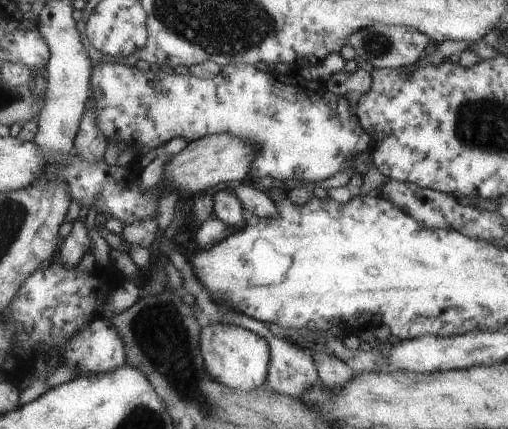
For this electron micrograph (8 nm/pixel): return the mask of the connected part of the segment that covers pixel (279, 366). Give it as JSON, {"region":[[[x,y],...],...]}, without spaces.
{"region":[[[247,317],[247,321],[241,321],[241,327],[251,327],[253,331],[265,335],[272,346],[272,363],[270,365],[268,380],[265,383],[265,389],[267,391],[271,390],[280,394],[290,395],[292,398],[299,398],[301,394],[304,394],[311,387],[318,385],[320,383],[320,373],[318,370],[318,364],[314,358],[313,351],[305,347],[302,349],[297,349],[291,343],[285,343],[285,339],[279,339],[275,337],[269,329],[267,329],[267,322],[261,322],[256,320],[254,317]]]}

